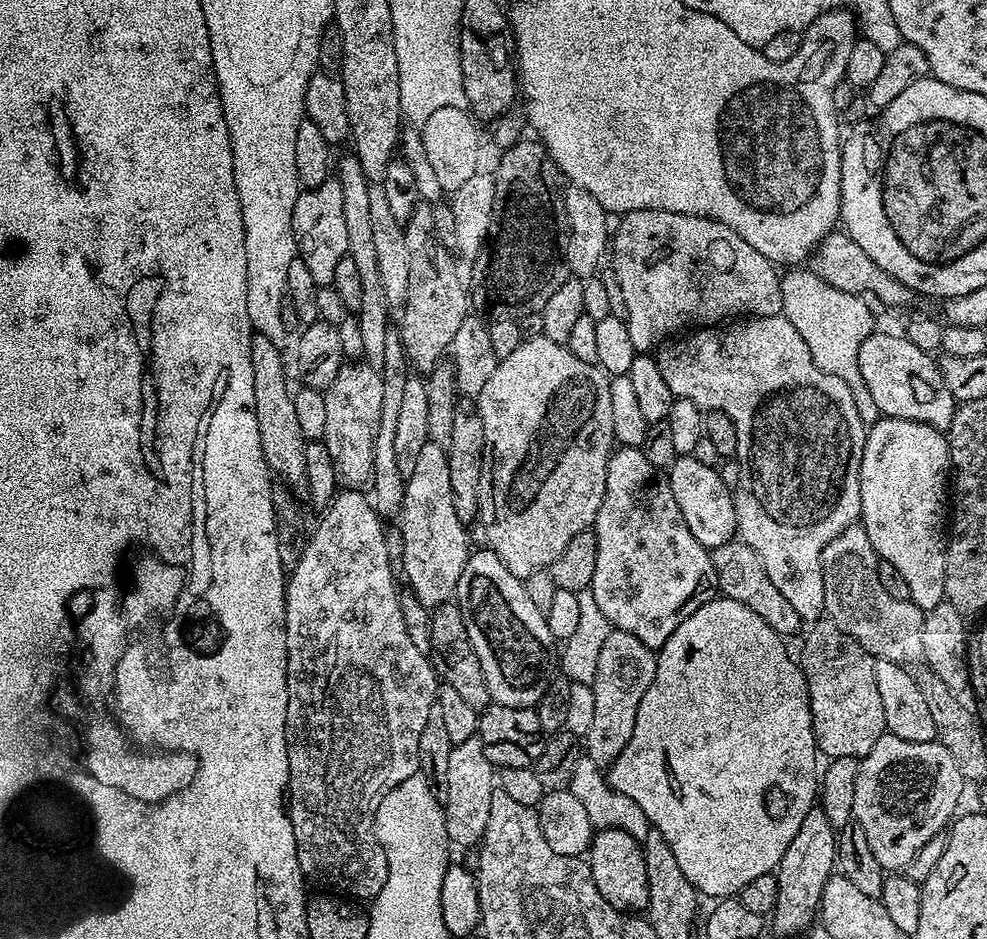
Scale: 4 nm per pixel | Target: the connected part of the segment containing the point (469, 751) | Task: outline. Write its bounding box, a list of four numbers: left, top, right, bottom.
[442,735,494,849]

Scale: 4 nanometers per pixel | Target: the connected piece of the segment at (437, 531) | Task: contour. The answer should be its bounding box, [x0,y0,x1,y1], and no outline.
[398,443,470,610]

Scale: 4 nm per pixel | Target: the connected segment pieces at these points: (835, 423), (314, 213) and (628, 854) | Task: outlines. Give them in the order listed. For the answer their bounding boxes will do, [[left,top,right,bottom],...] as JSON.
[[655,316,866,622],[292,178,348,286],[586,828,648,914]]

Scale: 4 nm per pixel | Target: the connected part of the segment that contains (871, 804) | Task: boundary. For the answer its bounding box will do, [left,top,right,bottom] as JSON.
[854,734,966,869]

